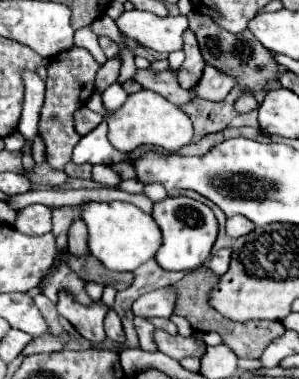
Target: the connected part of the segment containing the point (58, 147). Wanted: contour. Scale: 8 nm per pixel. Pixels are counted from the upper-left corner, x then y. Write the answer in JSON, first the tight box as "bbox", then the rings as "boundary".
{"bbox":[39,47,99,171],"boundary":[[[71,47],[69,51],[63,51],[55,59],[47,63],[47,93],[45,103],[41,109],[41,121],[39,121],[39,135],[45,143],[45,155],[51,169],[63,171],[63,167],[71,159],[73,147],[79,143],[79,133],[75,131],[73,115],[77,109],[81,109],[87,99],[95,93],[95,75],[97,75],[99,63],[93,59],[93,55],[87,49]]]}

